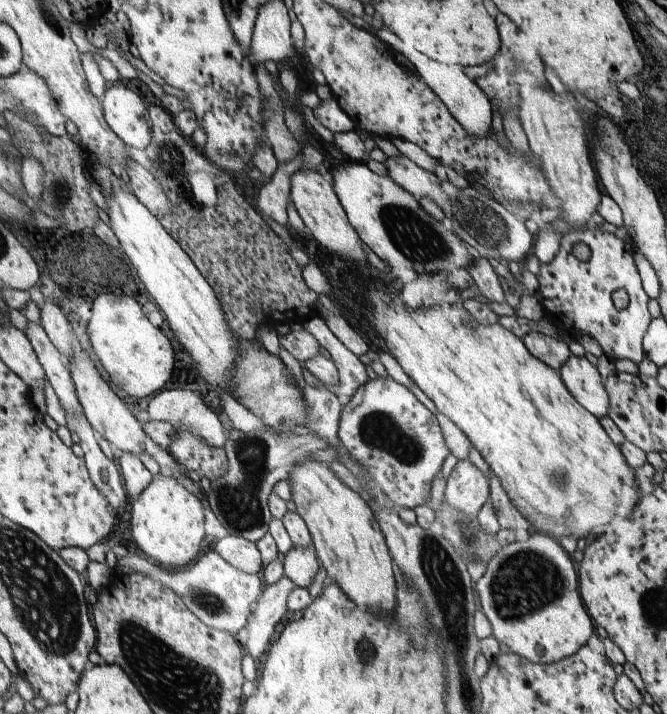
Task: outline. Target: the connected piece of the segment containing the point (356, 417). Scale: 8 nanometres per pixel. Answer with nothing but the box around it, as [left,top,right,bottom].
[338,376,450,510]

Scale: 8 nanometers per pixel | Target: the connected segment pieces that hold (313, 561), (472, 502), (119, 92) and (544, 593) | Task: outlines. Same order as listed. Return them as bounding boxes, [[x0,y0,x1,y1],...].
[[282,545,320,589],[444,458,490,520],[101,82,151,153],[474,532,595,664]]

